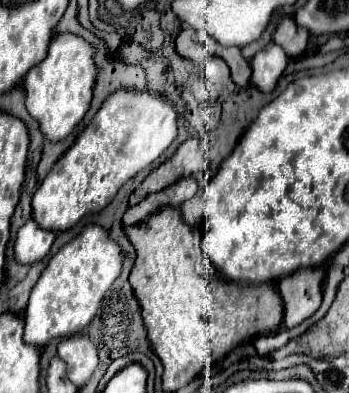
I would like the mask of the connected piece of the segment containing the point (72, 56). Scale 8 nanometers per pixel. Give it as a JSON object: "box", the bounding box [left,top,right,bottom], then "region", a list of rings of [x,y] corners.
{"box":[25,33,97,143],"region":[[[59,33],[51,41],[47,57],[39,65],[35,65],[35,69],[29,69],[25,77],[27,111],[39,121],[41,133],[53,143],[65,139],[89,109],[97,77],[93,51],[95,49],[91,49],[91,45],[83,41],[83,37],[75,33]]]}

